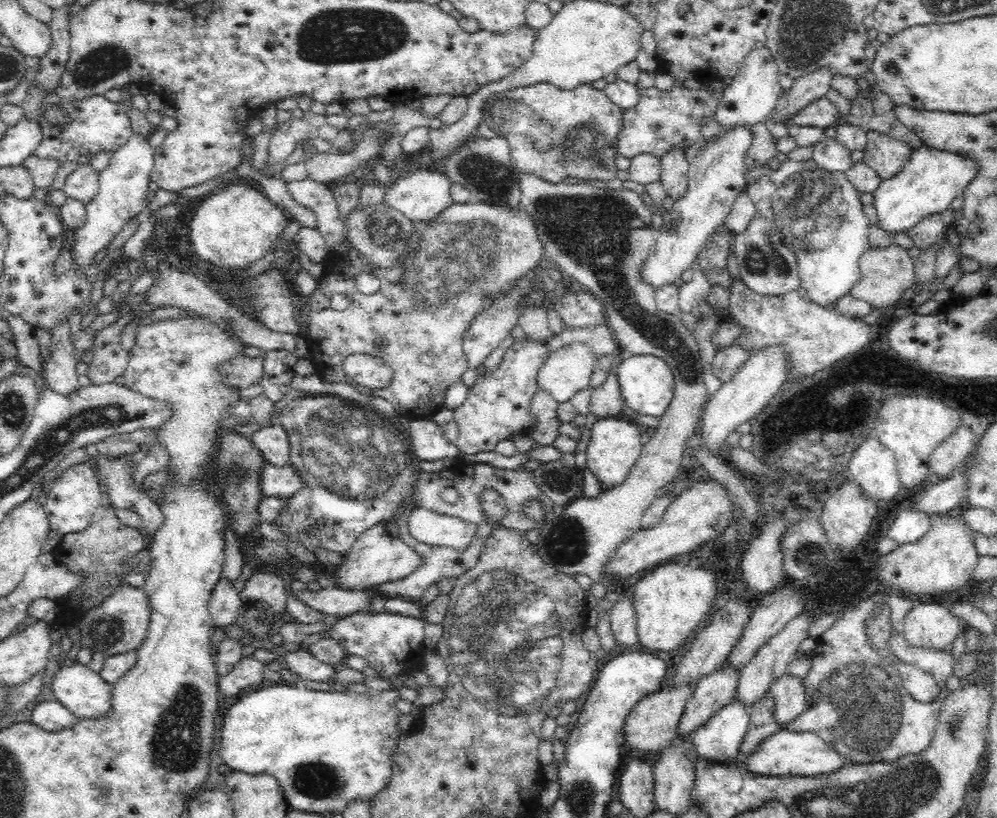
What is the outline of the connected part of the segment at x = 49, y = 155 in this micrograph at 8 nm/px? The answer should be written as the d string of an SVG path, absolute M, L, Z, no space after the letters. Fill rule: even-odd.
M54 93L47 94L35 120L40 125L42 140L33 154L42 159L56 159L59 165L64 162L76 162L78 165L90 163L95 154L102 151L113 153L133 135L125 105L109 102L103 95L76 101L63 100Z

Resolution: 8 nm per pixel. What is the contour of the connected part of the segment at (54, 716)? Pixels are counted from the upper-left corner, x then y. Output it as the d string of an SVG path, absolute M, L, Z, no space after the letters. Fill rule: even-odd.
M56 699L36 704L34 710L26 718L28 722L47 731L62 730L66 726L72 726L78 720Z

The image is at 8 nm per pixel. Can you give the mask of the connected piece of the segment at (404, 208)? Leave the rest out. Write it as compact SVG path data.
M441 169L416 171L408 175L402 175L397 180L384 189L383 201L390 209L400 211L406 218L414 221L424 221L435 219L446 208L452 206L452 199L448 186L451 180Z

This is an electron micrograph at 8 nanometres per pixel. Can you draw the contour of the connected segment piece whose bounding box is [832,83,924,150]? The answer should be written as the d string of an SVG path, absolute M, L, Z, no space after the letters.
M877 83L869 84L869 88L870 96L863 96L859 90L859 96L850 101L849 112L839 113L832 126L846 124L857 126L867 133L878 131L909 144L913 150L922 148L924 144L921 138L895 117L893 109L896 106L895 102L882 93Z

